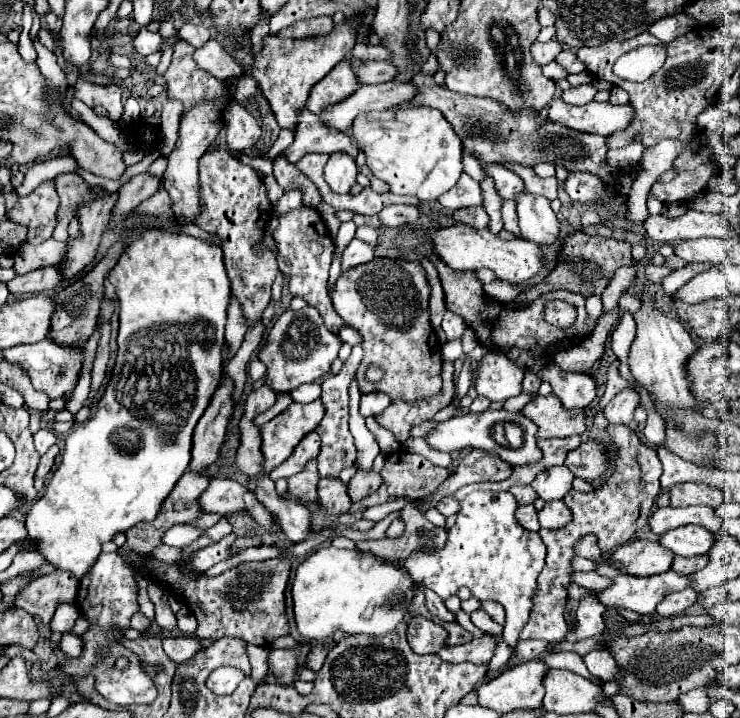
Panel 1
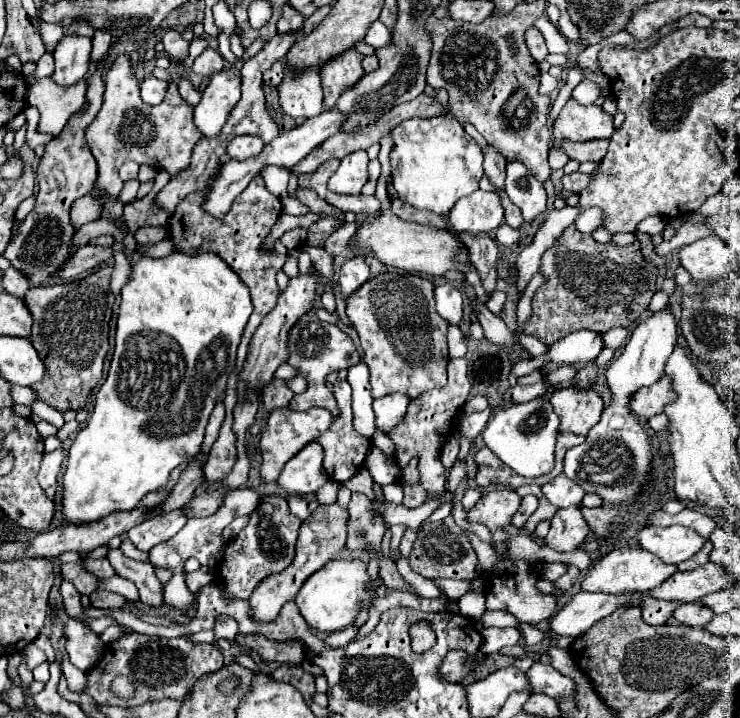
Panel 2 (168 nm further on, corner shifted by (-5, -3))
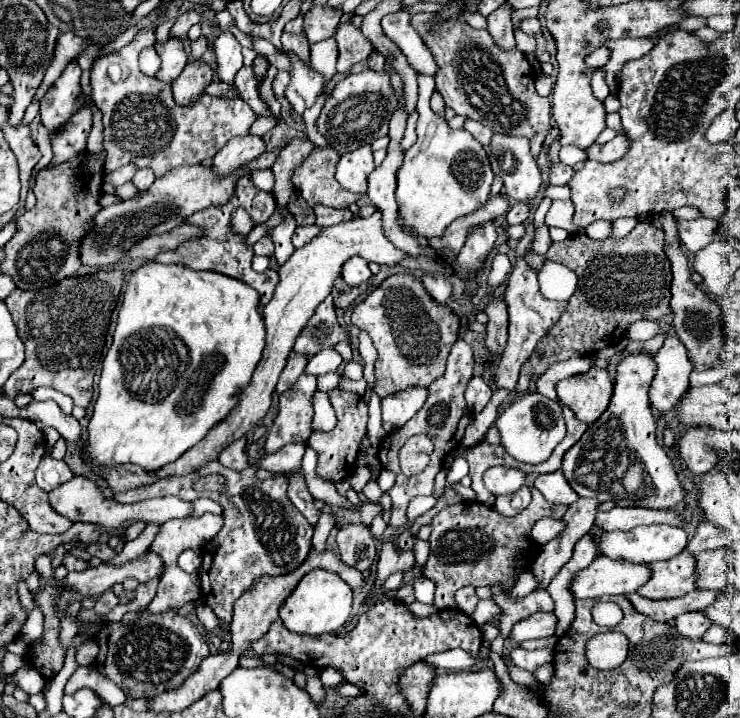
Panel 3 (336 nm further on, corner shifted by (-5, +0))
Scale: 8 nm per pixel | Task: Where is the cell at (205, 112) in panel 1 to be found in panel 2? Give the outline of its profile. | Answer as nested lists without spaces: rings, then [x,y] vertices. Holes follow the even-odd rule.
[[[222,69],[216,73],[202,93],[202,101],[194,107],[194,123],[204,137],[218,137],[230,109],[240,101],[240,77]]]

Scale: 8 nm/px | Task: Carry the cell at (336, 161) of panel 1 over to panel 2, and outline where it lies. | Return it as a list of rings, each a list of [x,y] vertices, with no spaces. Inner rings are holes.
[[[356,151],[340,161],[340,167],[328,181],[328,189],[344,195],[358,195],[368,181],[368,155],[366,151]]]

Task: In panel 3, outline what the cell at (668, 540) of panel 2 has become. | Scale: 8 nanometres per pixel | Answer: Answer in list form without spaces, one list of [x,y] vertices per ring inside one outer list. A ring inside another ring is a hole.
[[[652,524],[630,532],[606,532],[600,550],[604,556],[630,558],[630,562],[658,562],[678,556],[686,544],[688,534],[682,528]]]

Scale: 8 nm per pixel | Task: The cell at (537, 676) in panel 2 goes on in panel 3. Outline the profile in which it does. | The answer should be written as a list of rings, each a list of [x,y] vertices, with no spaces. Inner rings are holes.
[[[516,648],[516,650],[512,650],[510,656],[512,656],[512,660],[514,660],[514,664],[518,668],[528,670],[528,672],[534,674],[540,666],[552,662],[552,656],[554,654],[548,648],[544,648],[544,650],[524,650],[524,648]]]

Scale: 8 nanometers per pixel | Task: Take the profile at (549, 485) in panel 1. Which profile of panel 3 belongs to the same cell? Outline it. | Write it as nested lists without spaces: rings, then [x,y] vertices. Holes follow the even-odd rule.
[[[558,470],[558,472],[552,472],[552,474],[544,474],[544,476],[538,476],[534,480],[534,486],[542,492],[542,496],[552,502],[552,504],[572,504],[576,502],[580,496],[572,490],[572,486],[568,484],[568,480],[564,478],[564,474]]]

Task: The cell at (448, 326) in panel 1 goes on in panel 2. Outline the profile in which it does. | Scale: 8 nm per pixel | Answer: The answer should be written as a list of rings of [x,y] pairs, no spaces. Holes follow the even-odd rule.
[[[444,283],[436,287],[436,311],[450,323],[450,325],[460,325],[462,319],[462,293],[452,285]]]

